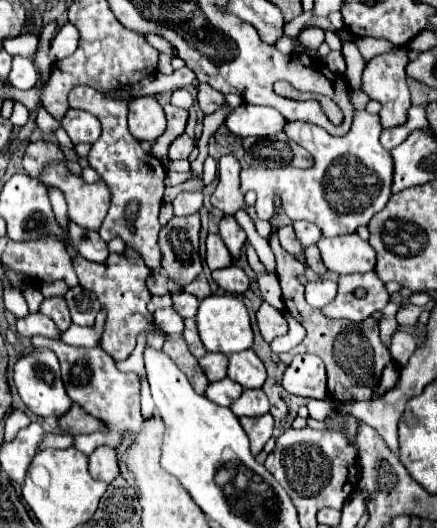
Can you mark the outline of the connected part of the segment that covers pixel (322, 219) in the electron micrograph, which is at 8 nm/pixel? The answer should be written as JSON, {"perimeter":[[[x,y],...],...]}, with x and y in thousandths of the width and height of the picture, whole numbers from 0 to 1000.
{"perimeter":[[[812,208],[803,246],[780,261],[767,261],[735,239],[707,231],[661,231],[652,254],[661,254],[661,261],[716,295],[716,314],[703,322],[565,318],[551,322],[551,360],[588,364],[584,394],[597,417],[618,417],[620,402],[627,402],[629,371],[638,371],[648,402],[670,420],[707,417],[725,424],[748,451],[808,443],[822,428],[844,424],[854,405],[867,402],[895,375],[899,299],[867,273],[872,246],[867,220],[835,208]]]}

